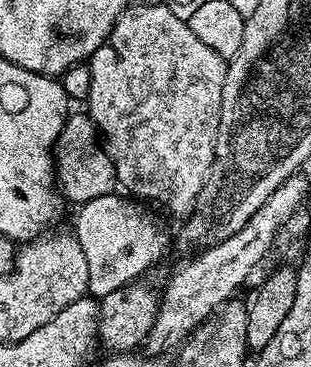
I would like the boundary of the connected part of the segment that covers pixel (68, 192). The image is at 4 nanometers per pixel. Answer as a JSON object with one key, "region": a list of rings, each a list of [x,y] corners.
{"region":[[[86,112],[68,113],[55,141],[53,157],[55,160],[55,180],[58,189],[68,203],[95,204],[106,199],[103,197],[111,189],[116,189],[113,162],[109,160],[97,124],[91,119],[90,114]]]}

